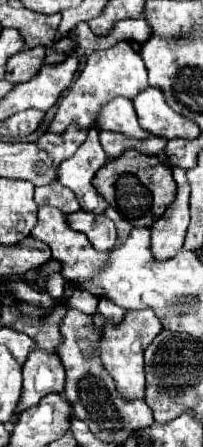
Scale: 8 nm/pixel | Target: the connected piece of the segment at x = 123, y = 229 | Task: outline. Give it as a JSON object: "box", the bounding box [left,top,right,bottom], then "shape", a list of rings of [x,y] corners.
{"box":[106,207,133,247],"shape":[[[108,207],[108,209],[106,209],[106,217],[110,218],[114,222],[114,225],[116,225],[116,231],[118,231],[116,247],[120,247],[120,245],[126,241],[126,237],[130,235],[130,230],[132,230],[133,226],[131,226],[114,207]]]}

